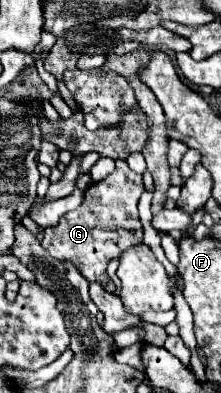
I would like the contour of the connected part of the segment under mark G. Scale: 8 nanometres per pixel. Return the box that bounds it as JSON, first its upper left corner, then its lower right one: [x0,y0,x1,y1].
[42,161,142,285]

